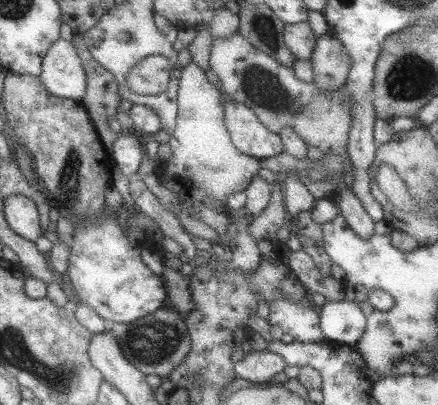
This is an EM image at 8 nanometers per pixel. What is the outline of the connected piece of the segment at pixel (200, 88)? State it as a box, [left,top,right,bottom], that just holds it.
[157,61,261,220]

